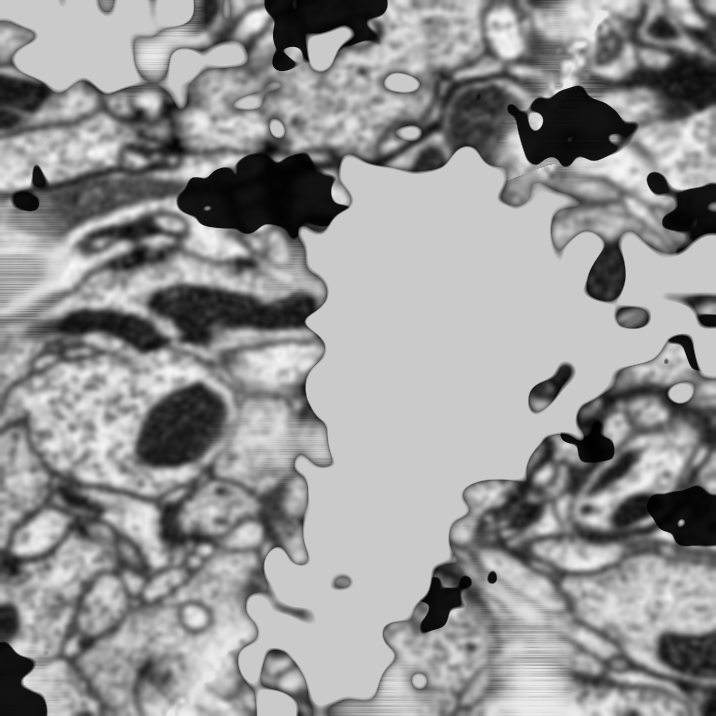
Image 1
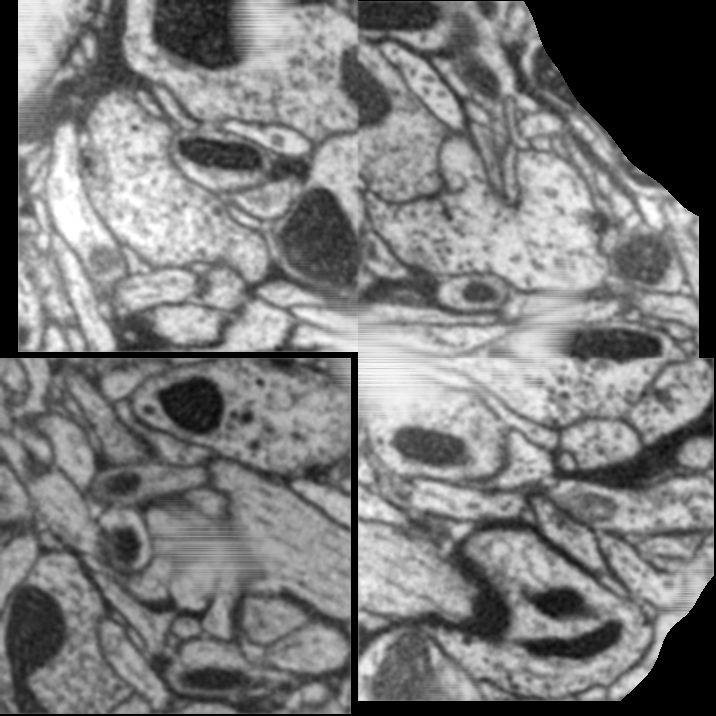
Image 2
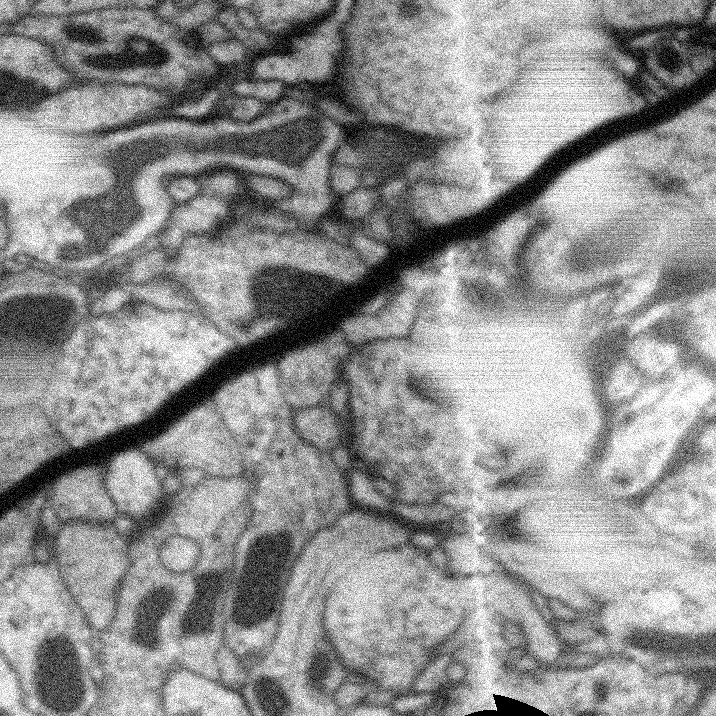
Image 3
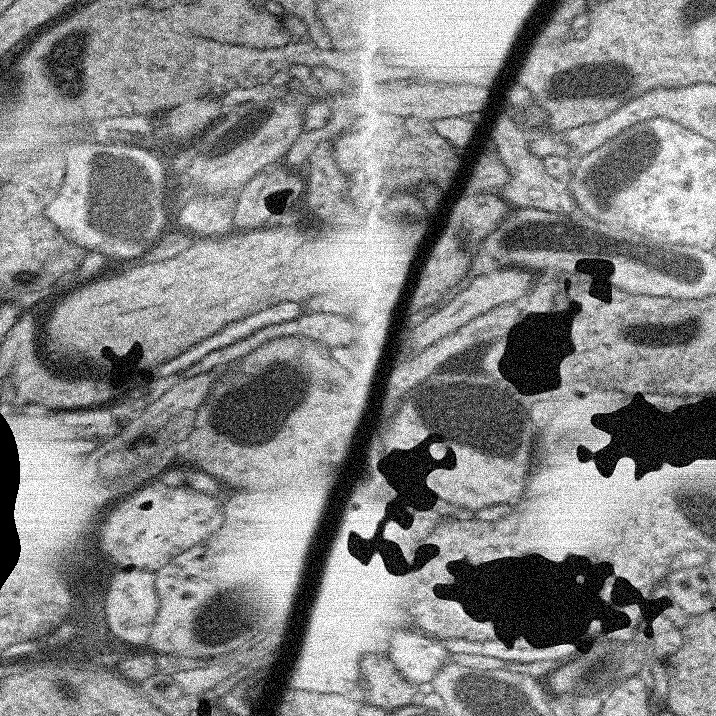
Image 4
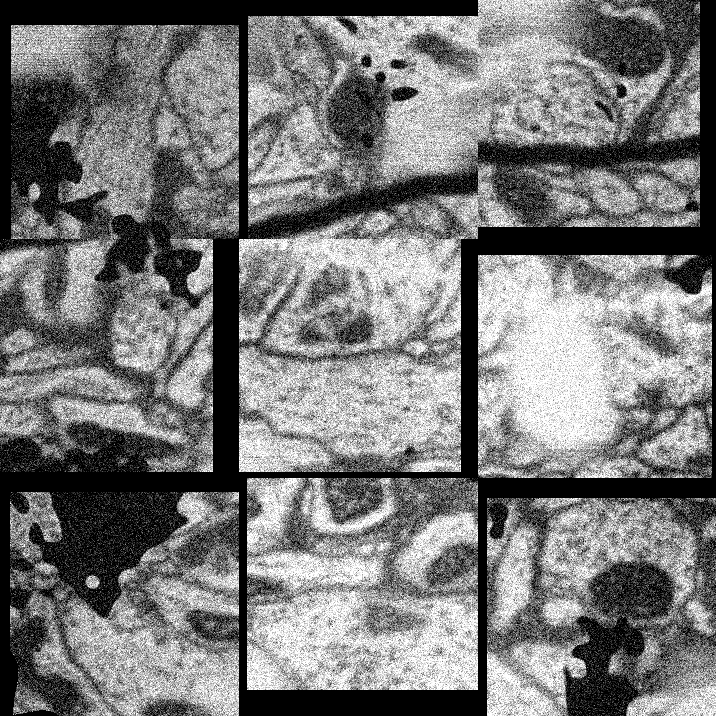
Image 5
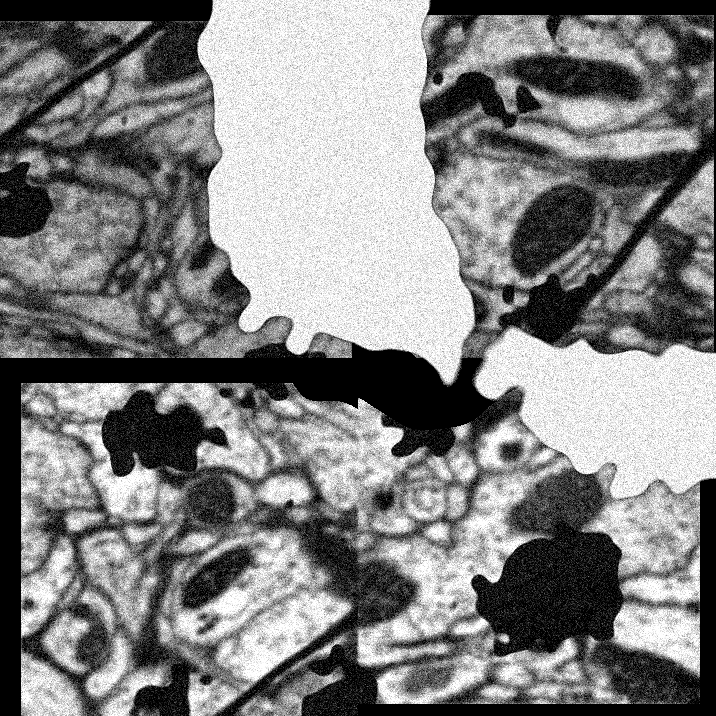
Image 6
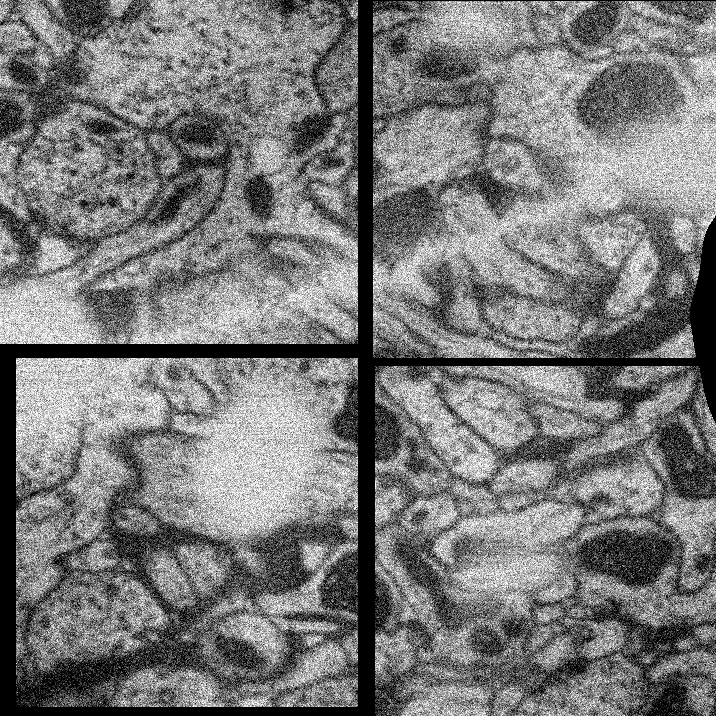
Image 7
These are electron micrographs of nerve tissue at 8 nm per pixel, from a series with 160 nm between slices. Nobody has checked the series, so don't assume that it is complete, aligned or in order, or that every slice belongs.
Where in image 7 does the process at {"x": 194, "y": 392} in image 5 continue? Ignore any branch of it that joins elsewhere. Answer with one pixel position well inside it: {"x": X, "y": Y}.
{"x": 406, "y": 382}

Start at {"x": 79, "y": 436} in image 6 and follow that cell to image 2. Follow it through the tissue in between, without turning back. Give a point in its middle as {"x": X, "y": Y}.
{"x": 548, "y": 243}

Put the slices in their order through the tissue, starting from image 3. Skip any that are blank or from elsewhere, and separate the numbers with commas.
3, 1, 6, 4, 2, 7, 5

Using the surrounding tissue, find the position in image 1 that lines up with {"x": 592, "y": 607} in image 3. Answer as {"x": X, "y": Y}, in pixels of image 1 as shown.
{"x": 627, "y": 626}

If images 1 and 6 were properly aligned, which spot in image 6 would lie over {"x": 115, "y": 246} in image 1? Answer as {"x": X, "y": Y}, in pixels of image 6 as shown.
{"x": 507, "y": 21}

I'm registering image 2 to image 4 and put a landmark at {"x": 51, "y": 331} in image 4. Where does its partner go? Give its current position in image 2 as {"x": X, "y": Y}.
{"x": 550, "y": 653}

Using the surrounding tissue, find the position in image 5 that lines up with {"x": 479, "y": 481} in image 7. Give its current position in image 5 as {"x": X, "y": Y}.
{"x": 197, "y": 381}

